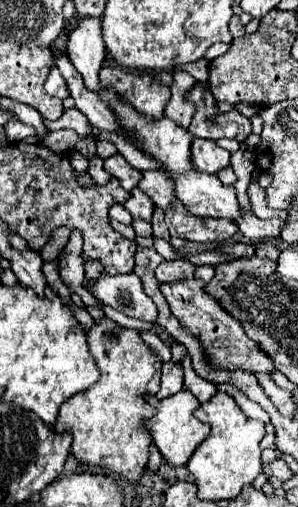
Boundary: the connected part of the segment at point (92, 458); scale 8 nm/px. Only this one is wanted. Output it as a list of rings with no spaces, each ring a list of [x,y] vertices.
[[[102,319],[96,327],[88,329],[88,345],[100,371],[100,379],[60,407],[54,431],[72,433],[72,455],[80,465],[118,473],[128,483],[136,485],[148,467],[152,445],[148,431],[142,427],[142,419],[156,415],[156,409],[152,409],[144,397],[158,393],[162,363],[140,339],[138,331],[120,327],[110,319]]]

